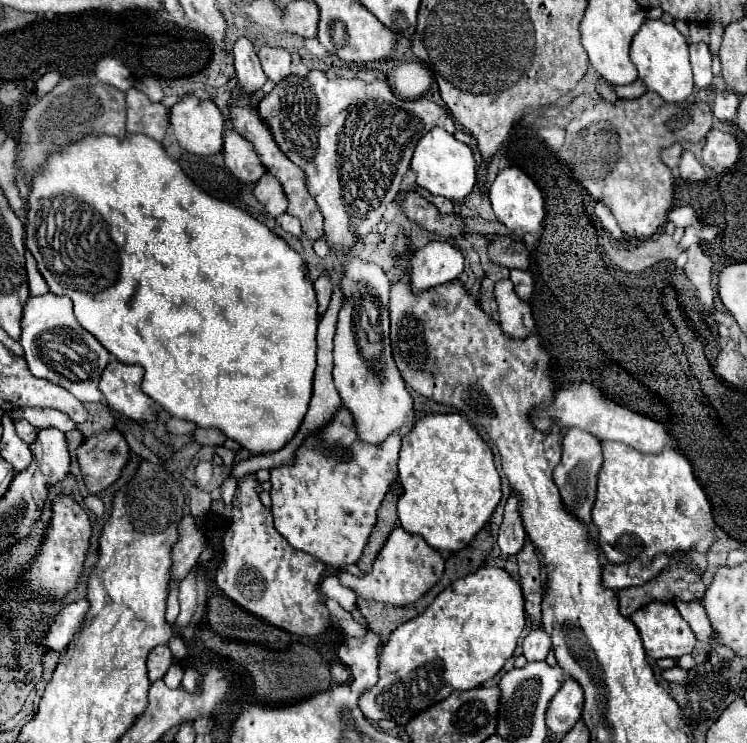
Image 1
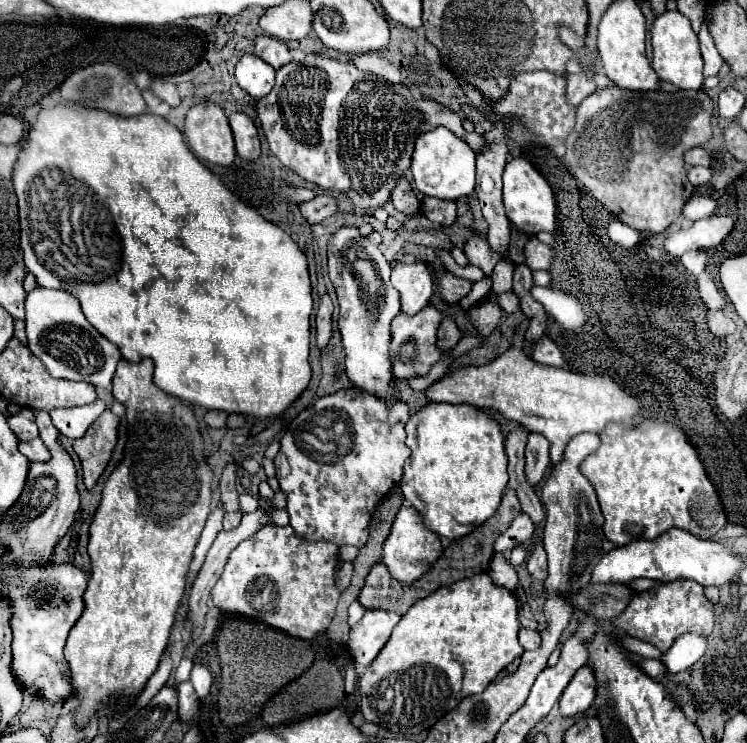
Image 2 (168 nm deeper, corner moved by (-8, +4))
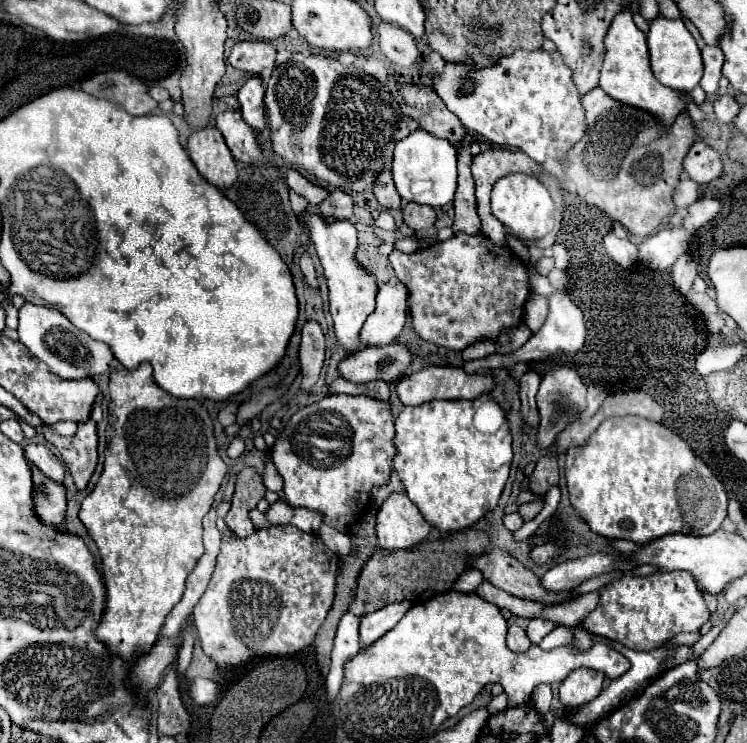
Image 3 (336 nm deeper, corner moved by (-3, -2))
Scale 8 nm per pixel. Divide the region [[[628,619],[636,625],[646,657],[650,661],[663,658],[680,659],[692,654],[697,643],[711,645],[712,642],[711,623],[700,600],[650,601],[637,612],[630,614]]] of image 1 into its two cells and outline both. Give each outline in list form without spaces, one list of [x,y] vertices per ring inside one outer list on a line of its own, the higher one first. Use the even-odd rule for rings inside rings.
[[[676,600],[674,605],[677,607],[680,615],[689,623],[697,643],[711,645],[713,631],[705,613],[705,608],[701,606],[700,600],[691,602]]]
[[[650,601],[637,612],[630,614],[628,619],[636,625],[646,657],[650,661],[663,658],[680,659],[680,657],[692,654],[697,644],[693,630],[685,618],[680,615],[674,602]]]

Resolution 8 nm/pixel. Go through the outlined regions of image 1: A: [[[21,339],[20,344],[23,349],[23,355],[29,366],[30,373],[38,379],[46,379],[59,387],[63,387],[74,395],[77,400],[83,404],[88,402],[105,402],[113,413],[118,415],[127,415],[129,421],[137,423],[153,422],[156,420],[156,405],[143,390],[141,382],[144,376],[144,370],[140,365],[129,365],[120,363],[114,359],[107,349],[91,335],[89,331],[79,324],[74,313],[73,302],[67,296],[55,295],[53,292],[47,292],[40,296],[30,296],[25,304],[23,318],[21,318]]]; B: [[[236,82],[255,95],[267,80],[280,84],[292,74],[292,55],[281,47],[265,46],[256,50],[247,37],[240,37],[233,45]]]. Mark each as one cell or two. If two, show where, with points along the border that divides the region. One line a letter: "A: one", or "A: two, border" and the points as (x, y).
A: two, border (113, 357), (104, 366), (98, 380), (98, 388), (104, 401)
B: two, border (257, 50), (256, 53), (261, 68), (268, 79)

